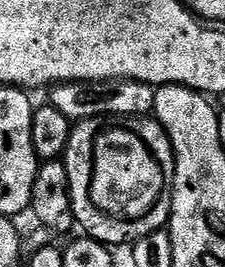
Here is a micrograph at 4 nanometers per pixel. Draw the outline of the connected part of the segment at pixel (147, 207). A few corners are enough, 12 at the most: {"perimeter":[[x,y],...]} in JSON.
{"perimeter":[[155,118],[79,120],[62,161],[79,230],[135,244],[172,217]]}

